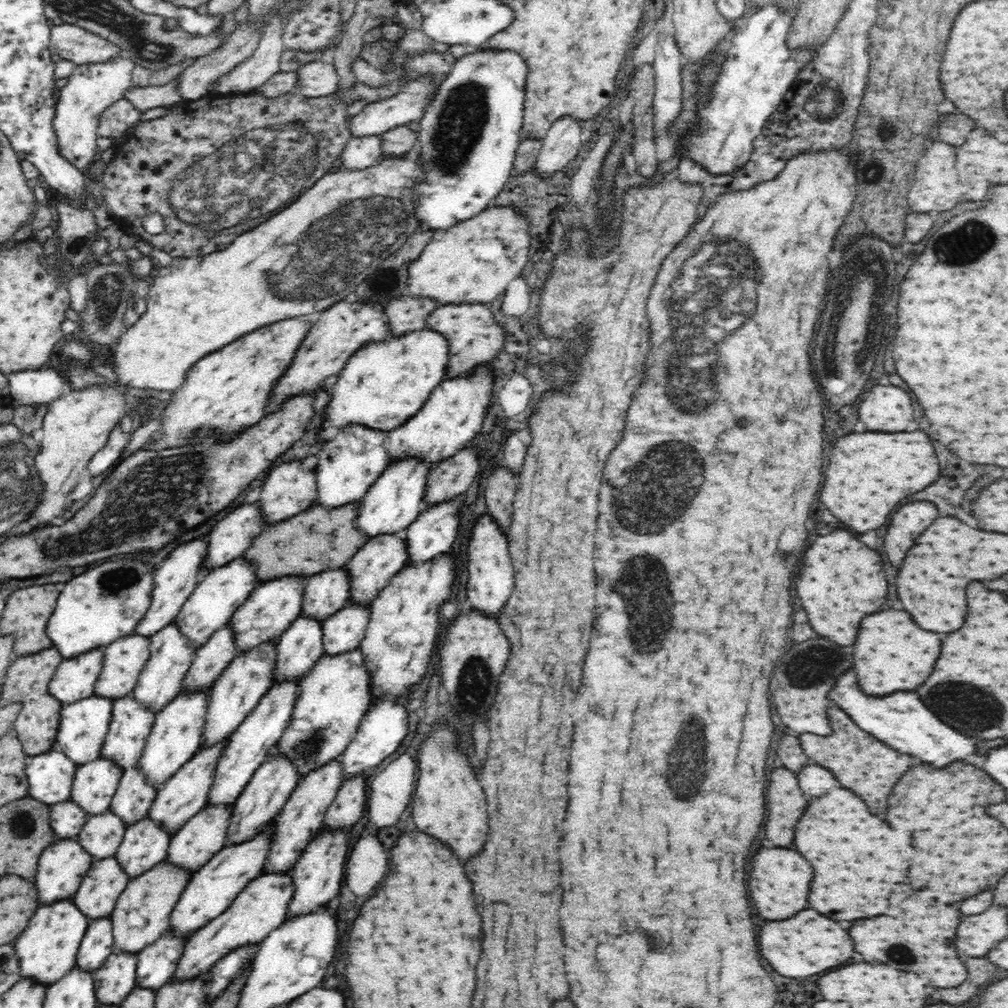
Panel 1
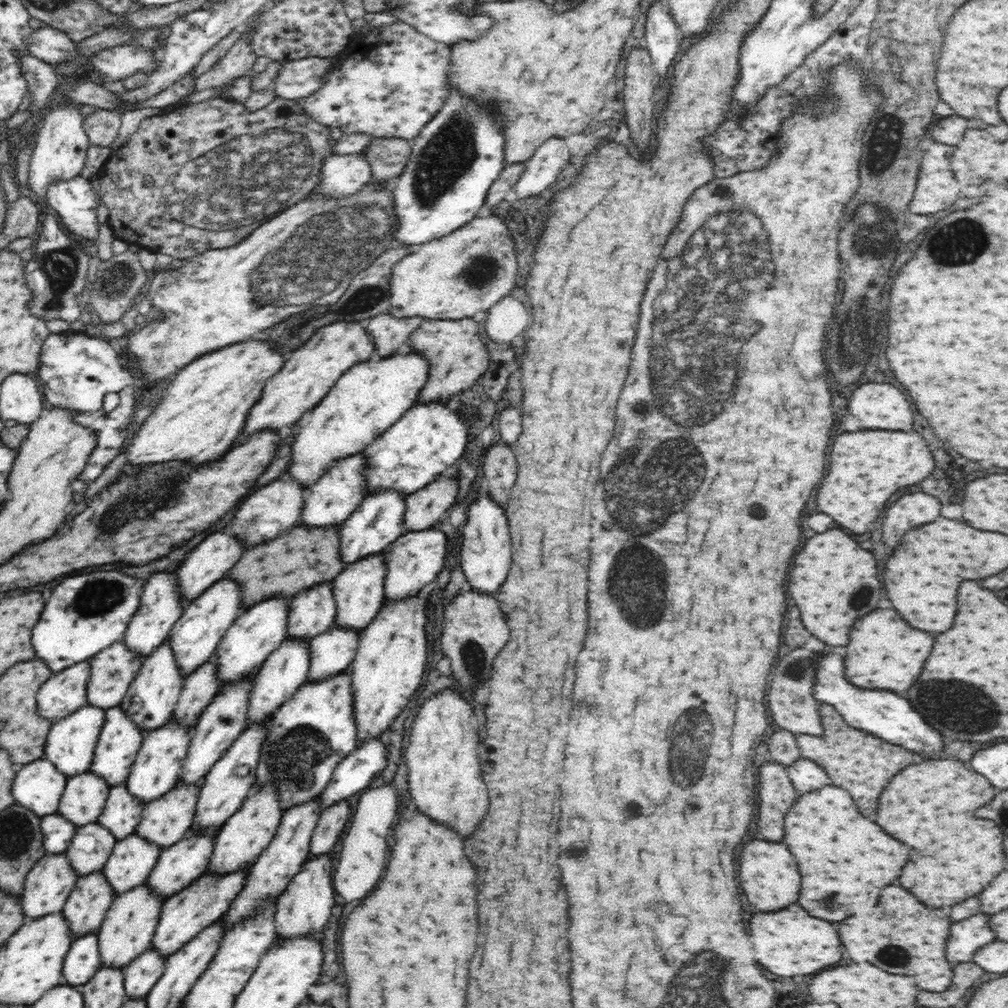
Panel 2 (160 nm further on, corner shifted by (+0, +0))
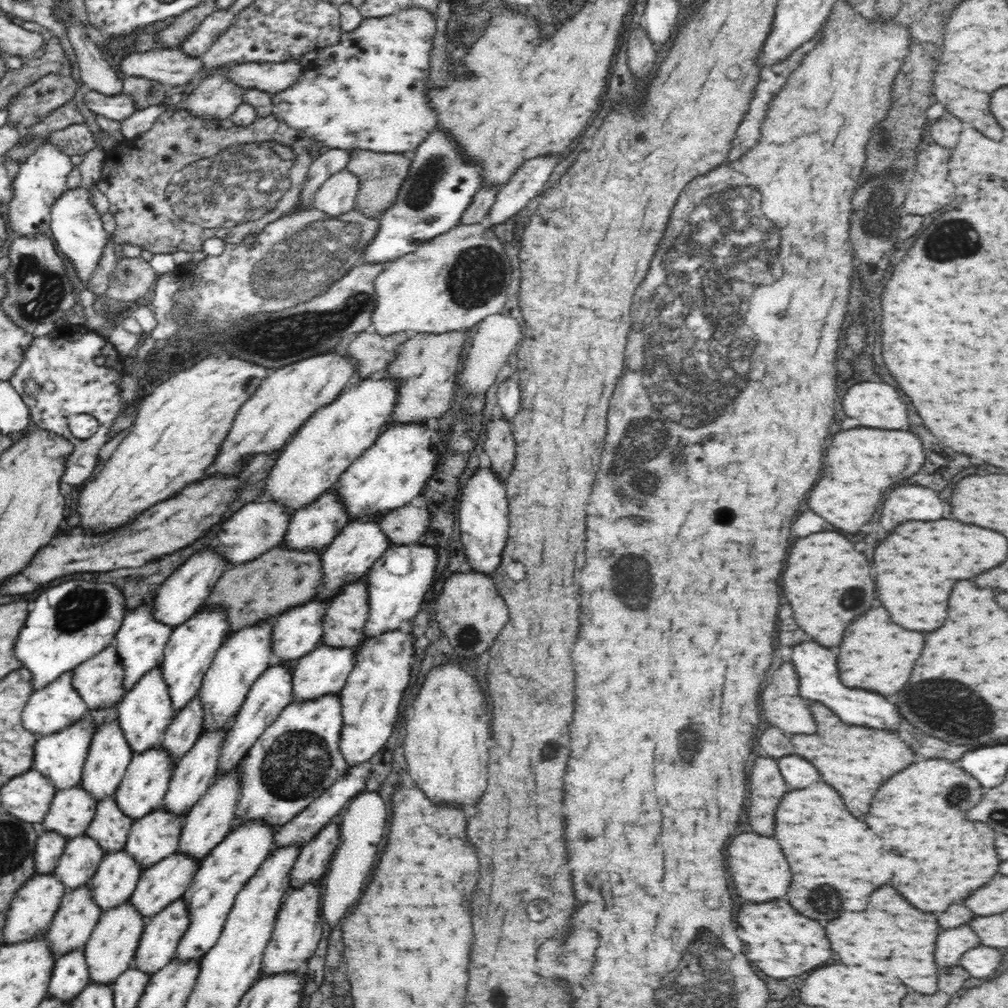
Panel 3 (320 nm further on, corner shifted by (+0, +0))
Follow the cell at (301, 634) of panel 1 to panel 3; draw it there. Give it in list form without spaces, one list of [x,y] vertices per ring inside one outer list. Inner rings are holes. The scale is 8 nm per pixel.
[[[295,662],[272,664],[262,674],[261,678],[251,687],[249,694],[246,696],[245,704],[242,704],[240,711],[236,714],[230,732],[226,736],[226,742],[221,748],[218,761],[217,776],[228,774],[247,755],[247,752],[256,743],[256,740],[273,724],[273,720],[287,705],[293,704],[294,685],[292,685],[292,672],[294,672]]]

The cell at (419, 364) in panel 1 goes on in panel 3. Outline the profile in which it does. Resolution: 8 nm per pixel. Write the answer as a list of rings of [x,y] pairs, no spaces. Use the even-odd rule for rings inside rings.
[[[364,378],[352,389],[340,393],[334,402],[318,408],[281,448],[278,460],[265,480],[266,494],[292,513],[318,500],[318,496],[337,484],[341,474],[387,428],[398,393],[397,378]]]

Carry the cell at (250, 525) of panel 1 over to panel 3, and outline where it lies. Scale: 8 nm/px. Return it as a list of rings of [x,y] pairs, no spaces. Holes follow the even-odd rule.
[[[213,547],[208,550],[194,552],[182,566],[174,570],[174,574],[163,582],[153,593],[154,620],[168,626],[180,626],[190,620],[203,602],[210,596],[211,590],[216,586],[218,579],[227,570],[227,560],[219,556]]]

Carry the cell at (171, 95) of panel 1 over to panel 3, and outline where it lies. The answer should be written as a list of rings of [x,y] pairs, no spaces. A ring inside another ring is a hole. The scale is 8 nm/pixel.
[[[72,21],[67,24],[65,31],[74,48],[82,82],[90,90],[105,95],[122,94],[122,76],[104,59],[103,50],[90,40],[85,29]]]

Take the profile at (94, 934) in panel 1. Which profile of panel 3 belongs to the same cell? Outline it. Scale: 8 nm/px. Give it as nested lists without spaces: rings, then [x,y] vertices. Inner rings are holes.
[[[84,948],[68,952],[55,960],[47,986],[48,996],[70,1002],[90,983]]]

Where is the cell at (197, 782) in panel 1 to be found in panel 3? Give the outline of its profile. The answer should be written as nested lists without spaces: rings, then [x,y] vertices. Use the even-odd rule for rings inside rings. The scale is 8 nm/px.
[[[164,808],[146,816],[142,816],[142,818],[138,818],[130,827],[129,835],[123,850],[129,852],[129,855],[139,866],[144,869],[150,868],[150,866],[153,866],[156,862],[165,859],[166,856],[170,856],[170,854],[177,852],[181,830],[185,824],[184,818],[184,815],[180,816],[168,813]]]

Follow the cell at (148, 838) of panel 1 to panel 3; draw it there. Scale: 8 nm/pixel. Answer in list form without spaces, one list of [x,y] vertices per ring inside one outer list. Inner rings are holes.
[[[125,850],[106,853],[90,880],[92,900],[103,912],[132,896],[144,868]]]

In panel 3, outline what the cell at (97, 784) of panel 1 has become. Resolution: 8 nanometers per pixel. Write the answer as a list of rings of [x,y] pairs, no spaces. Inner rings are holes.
[[[81,786],[58,790],[38,828],[72,839],[85,834],[96,814],[98,801]]]

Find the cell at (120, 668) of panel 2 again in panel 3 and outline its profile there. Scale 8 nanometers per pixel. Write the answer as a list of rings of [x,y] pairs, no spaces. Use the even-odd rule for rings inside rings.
[[[115,645],[107,646],[72,670],[72,685],[89,710],[113,708],[123,699],[124,667]]]

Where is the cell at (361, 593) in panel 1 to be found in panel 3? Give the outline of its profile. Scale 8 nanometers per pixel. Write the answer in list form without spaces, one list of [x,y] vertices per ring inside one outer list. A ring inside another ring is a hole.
[[[367,577],[344,584],[328,603],[321,644],[334,648],[353,648],[360,644],[369,613]]]

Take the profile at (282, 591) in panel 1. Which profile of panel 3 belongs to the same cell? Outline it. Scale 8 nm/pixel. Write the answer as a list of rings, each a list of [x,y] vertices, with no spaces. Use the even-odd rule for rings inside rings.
[[[262,620],[254,626],[240,628],[230,633],[222,646],[217,650],[212,665],[204,676],[199,695],[204,714],[202,717],[202,731],[220,731],[230,726],[245,704],[246,696],[258,678],[273,664],[272,627],[274,620]]]

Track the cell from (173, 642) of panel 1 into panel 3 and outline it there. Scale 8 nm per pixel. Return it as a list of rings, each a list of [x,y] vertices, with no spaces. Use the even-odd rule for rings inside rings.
[[[161,666],[149,670],[145,676],[142,676],[142,679],[124,694],[116,706],[116,719],[126,737],[126,743],[135,754],[160,746],[162,737],[170,727],[175,714]]]

